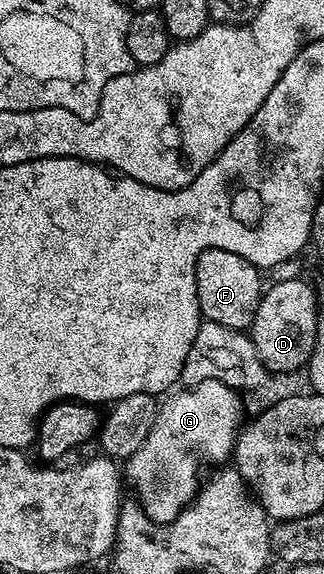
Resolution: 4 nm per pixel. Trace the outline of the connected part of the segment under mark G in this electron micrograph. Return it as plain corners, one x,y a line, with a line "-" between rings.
206,380
200,384
190,385
187,392
176,391
168,395
167,400
158,405
155,421
149,430
149,438
141,442
141,446
125,461
125,476
135,483
137,503
143,513
155,524
172,524
183,509
195,499
200,487
199,459
208,460
211,466
219,466
232,459
235,449
235,437
239,435
241,425
244,423
243,400
238,391
222,384
220,380

